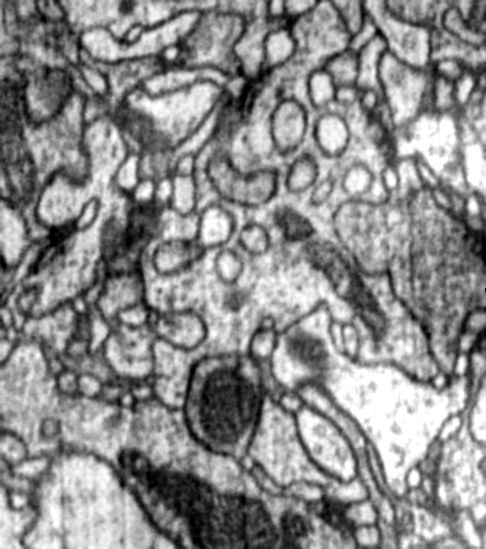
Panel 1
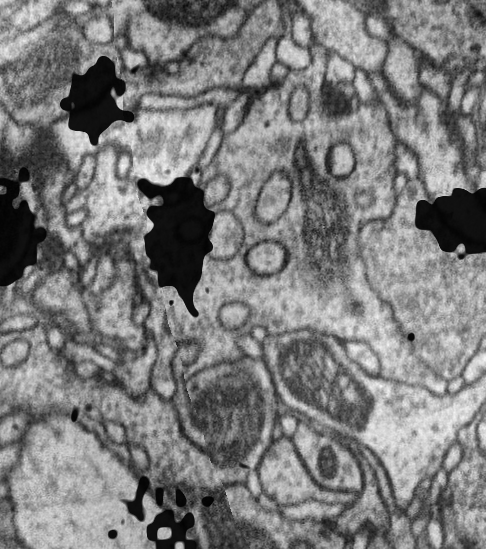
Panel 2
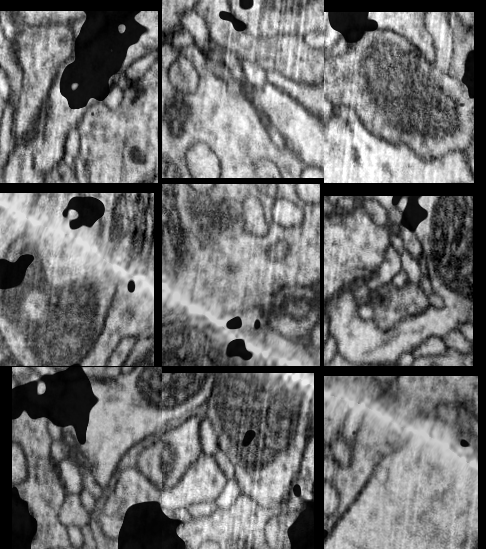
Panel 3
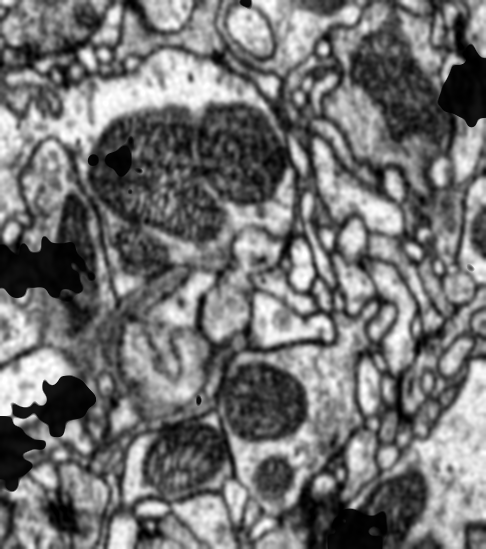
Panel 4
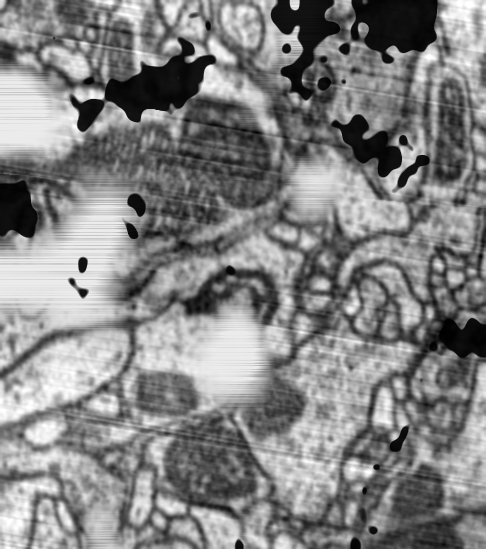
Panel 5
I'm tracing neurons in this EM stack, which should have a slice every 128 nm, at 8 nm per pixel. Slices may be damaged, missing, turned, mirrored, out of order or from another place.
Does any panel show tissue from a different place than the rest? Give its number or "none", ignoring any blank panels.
none

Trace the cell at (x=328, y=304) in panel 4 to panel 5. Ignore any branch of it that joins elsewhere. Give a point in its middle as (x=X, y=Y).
(x=453, y=223)

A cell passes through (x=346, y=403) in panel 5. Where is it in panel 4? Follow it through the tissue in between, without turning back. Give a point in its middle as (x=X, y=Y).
(x=286, y=412)

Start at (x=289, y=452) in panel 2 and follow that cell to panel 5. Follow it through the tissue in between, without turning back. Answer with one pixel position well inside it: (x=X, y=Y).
(x=222, y=530)

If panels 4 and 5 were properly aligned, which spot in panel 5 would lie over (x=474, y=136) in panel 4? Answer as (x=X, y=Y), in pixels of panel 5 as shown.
(x=462, y=135)

